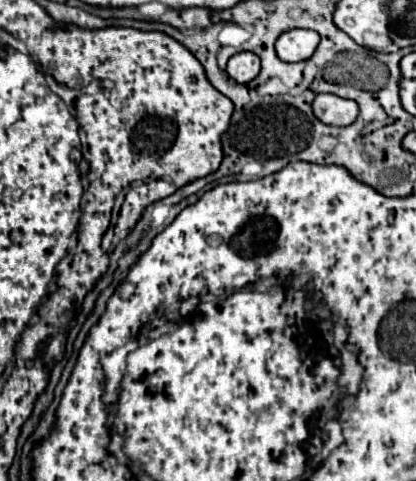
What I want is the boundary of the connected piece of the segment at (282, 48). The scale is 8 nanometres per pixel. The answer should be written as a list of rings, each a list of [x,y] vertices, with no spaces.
[[[293,28],[277,38],[275,52],[283,62],[301,62],[313,56],[319,40],[321,38],[315,30]]]

